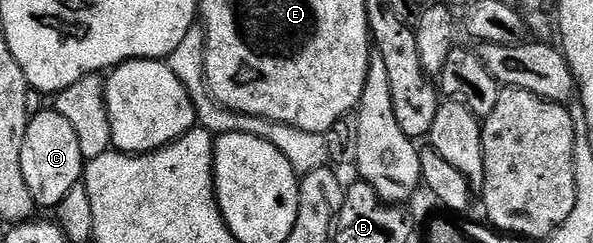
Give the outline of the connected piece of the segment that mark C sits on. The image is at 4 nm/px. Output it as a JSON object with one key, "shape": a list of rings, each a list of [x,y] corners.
{"shape":[[[47,108],[40,114],[32,113],[27,123],[25,140],[21,144],[21,176],[25,176],[25,184],[29,184],[29,192],[33,196],[36,207],[56,208],[69,194],[69,190],[81,182],[85,169],[85,159],[81,152],[81,144],[77,144],[77,132],[73,132],[73,124],[65,120],[53,108]]]}

